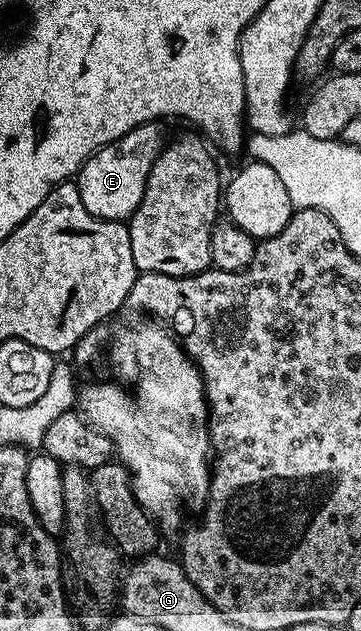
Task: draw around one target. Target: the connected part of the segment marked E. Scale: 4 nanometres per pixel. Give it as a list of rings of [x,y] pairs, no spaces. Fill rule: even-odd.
[[[146,123],[135,127],[127,135],[109,145],[102,145],[92,153],[76,174],[75,184],[83,207],[104,221],[125,221],[132,217],[143,199],[147,187],[147,175],[167,144],[167,136],[157,123]]]

